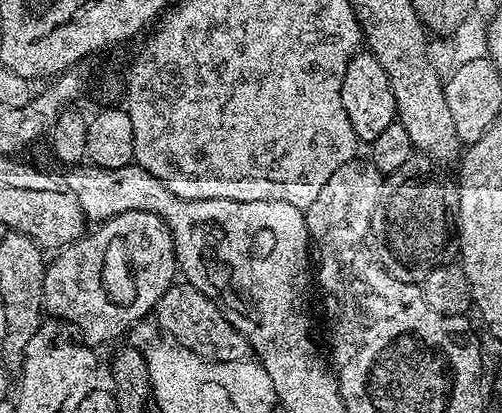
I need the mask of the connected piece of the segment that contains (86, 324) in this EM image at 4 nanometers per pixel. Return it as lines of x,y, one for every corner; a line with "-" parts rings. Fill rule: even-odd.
150,211
119,213
93,230
60,248
54,254
57,256
53,260
52,258
48,260
42,287
42,301
44,310
48,314
53,314
50,316
54,320
72,328
76,338
86,347
100,349
104,343
113,343
116,339
123,338
129,330
132,332
148,316
145,314
148,311
150,314
156,308
163,293
167,293
167,289
172,287
178,278
179,253
173,244
171,229
159,216

